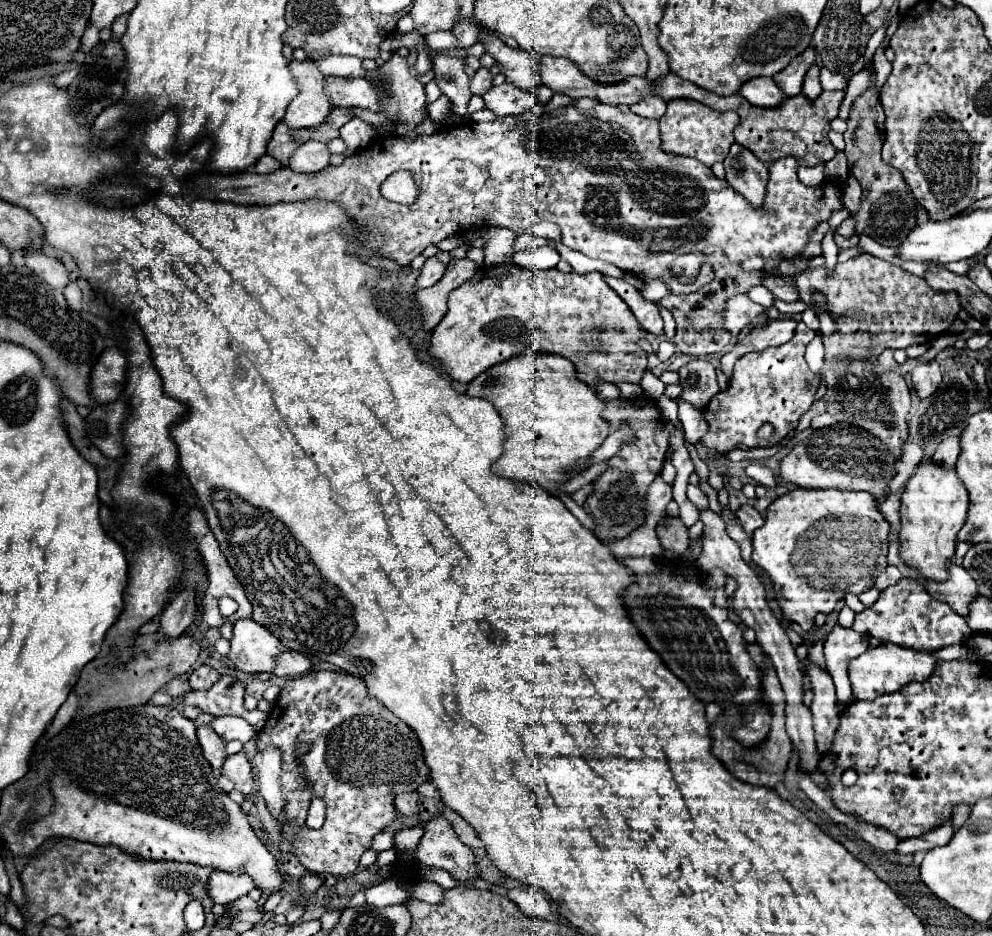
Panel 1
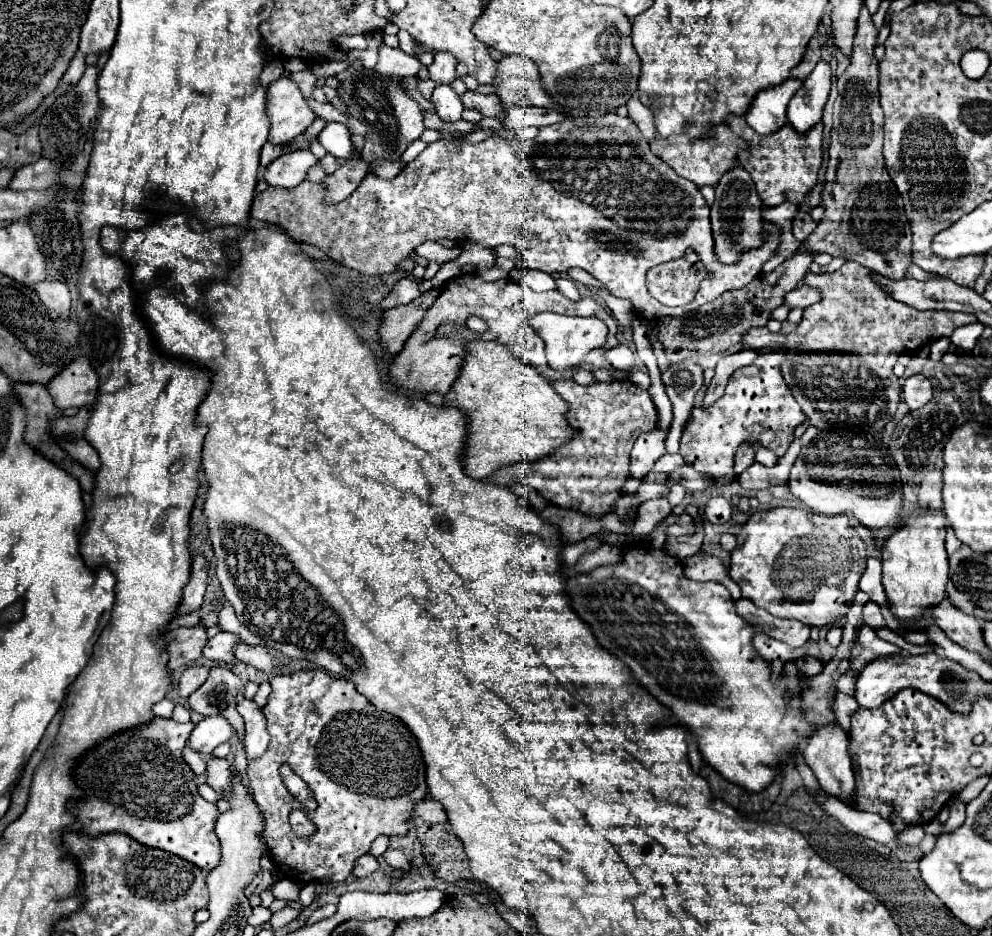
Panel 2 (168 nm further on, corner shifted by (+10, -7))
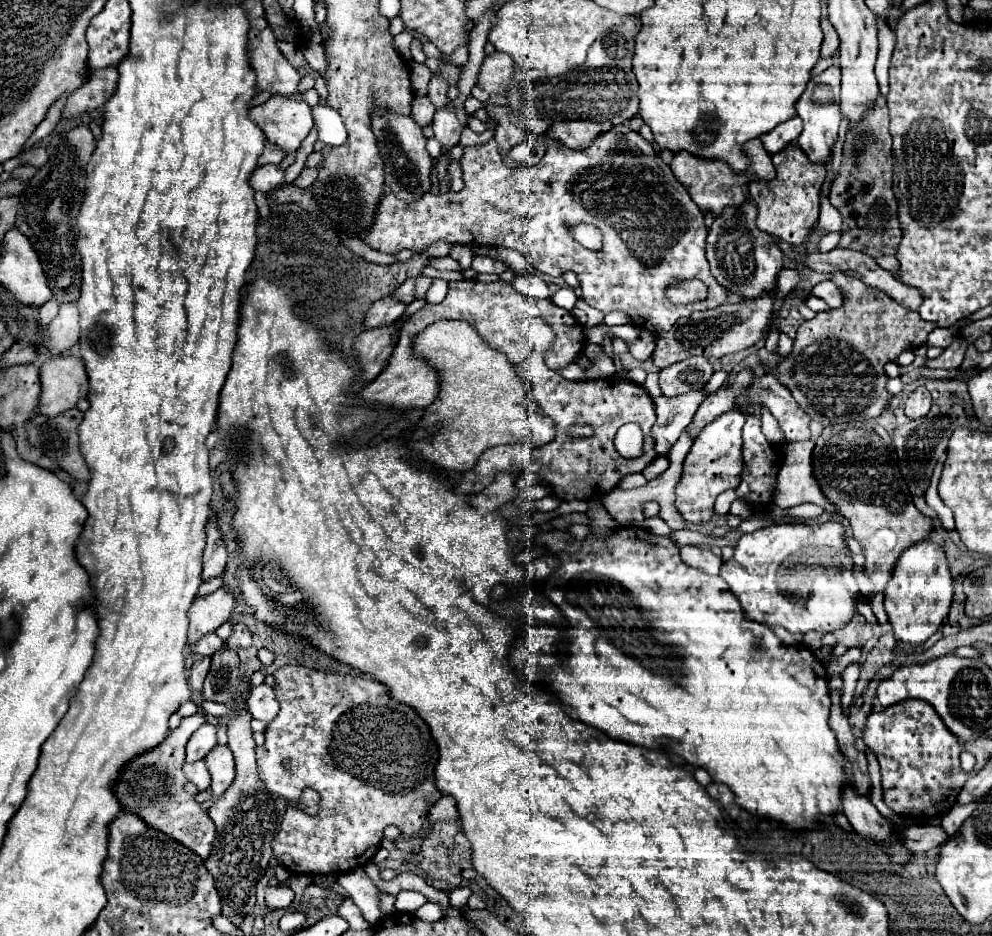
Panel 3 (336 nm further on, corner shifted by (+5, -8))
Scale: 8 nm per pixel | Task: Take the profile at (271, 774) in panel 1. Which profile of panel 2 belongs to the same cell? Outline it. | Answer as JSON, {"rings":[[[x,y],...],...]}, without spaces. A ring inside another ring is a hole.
{"rings":[[[241,700],[237,704],[237,712],[245,720],[243,746],[245,746],[247,760],[255,760],[269,746],[269,732],[265,728],[265,716],[263,716],[261,708],[253,700]]]}

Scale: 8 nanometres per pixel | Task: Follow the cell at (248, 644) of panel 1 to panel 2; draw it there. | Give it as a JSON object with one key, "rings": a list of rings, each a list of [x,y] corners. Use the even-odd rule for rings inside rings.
{"rings":[[[219,632],[215,638],[211,638],[207,642],[207,646],[203,648],[203,656],[217,662],[217,664],[223,664],[223,666],[229,666],[233,668],[239,660],[233,656],[233,648],[235,644],[239,644],[241,638],[237,634],[231,634],[231,632]]]}

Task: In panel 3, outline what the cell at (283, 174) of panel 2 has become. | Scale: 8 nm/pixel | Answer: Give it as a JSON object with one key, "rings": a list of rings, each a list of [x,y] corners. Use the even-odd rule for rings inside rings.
{"rings":[[[264,165],[264,167],[254,169],[254,173],[250,175],[248,183],[250,183],[250,187],[254,191],[268,193],[270,189],[276,189],[278,185],[284,183],[284,171],[278,169],[276,165]]]}

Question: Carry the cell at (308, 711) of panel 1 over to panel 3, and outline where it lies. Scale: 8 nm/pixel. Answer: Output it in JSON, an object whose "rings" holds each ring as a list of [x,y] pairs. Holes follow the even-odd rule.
{"rings":[[[298,665],[280,667],[280,669],[274,671],[274,675],[276,675],[276,681],[278,681],[276,699],[280,703],[280,711],[274,717],[274,721],[270,721],[268,727],[266,727],[264,745],[256,747],[258,773],[260,773],[262,783],[266,785],[268,791],[272,791],[272,793],[276,793],[280,797],[286,797],[290,801],[290,805],[288,805],[288,809],[284,813],[284,819],[282,819],[282,829],[280,829],[278,837],[272,843],[274,857],[290,873],[296,873],[296,875],[300,875],[300,873],[306,873],[306,875],[340,875],[340,873],[346,873],[350,869],[356,869],[358,865],[364,865],[366,861],[372,861],[372,857],[378,851],[378,845],[382,841],[382,831],[384,831],[386,825],[396,825],[408,837],[416,835],[422,829],[422,825],[424,825],[424,821],[428,817],[428,811],[430,811],[430,805],[432,805],[432,793],[434,793],[434,803],[442,797],[442,793],[434,785],[434,765],[438,761],[438,747],[436,747],[436,741],[430,735],[430,729],[428,729],[426,721],[412,707],[394,701],[388,695],[388,689],[382,683],[378,683],[374,679],[368,679],[368,677],[362,677],[362,675],[324,673],[324,671],[312,671],[312,669],[298,667]],[[306,787],[320,793],[320,811],[318,811],[318,815],[306,815],[304,811],[300,811],[296,807],[296,803],[298,803],[298,799],[300,799],[300,795],[302,795],[302,791]]]}

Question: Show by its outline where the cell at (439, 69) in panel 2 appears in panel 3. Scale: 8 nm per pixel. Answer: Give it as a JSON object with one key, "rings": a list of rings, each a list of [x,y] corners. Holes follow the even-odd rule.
{"rings":[[[434,75],[430,79],[430,87],[428,87],[428,99],[432,101],[432,105],[436,109],[444,109],[450,101],[446,97],[446,91],[448,91],[448,83],[440,77],[440,75]]]}

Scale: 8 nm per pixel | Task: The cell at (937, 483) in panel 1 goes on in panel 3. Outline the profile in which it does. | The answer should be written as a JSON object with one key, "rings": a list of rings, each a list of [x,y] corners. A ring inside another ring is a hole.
{"rings":[[[926,539],[908,547],[900,555],[884,591],[884,607],[888,613],[888,621],[894,627],[896,641],[910,647],[924,645],[926,639],[934,635],[948,617],[954,593],[952,585],[954,579],[946,563],[944,549],[940,545]]]}

